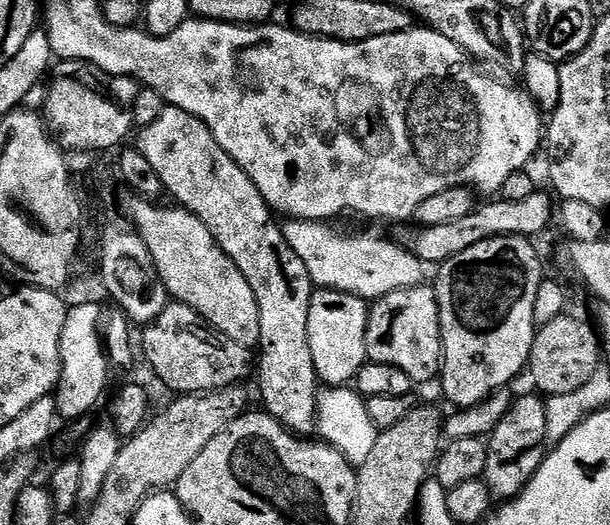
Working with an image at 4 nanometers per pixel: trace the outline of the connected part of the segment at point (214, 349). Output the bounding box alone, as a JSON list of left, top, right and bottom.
[142,302,256,394]

